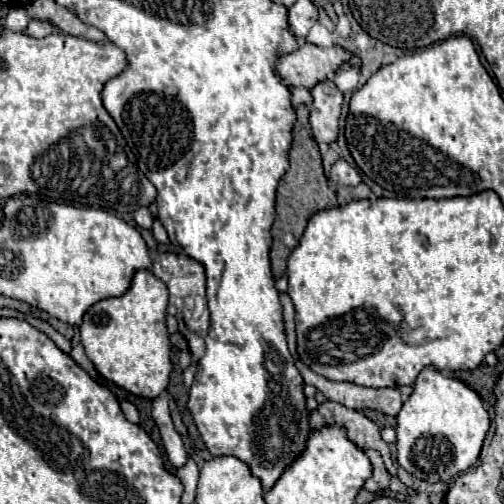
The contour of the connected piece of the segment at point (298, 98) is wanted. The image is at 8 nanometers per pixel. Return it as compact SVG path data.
M294 87L291 94L291 102L294 108L297 108L300 104L309 105L313 101L310 89L307 88Z

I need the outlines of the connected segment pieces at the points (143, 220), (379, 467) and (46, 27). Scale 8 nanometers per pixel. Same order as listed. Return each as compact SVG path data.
M141 206L141 208L137 208L137 210L133 212L133 218L135 218L137 226L141 226L141 228L151 228L153 216L151 216L151 212L149 212L149 208L147 208L147 206Z
M365 450L365 456L371 460L373 464L373 476L365 482L365 490L369 492L383 492L389 488L389 472L385 470L385 464L383 464L383 458L377 450Z
M29 20L29 26L27 26L27 34L29 36L35 36L35 38L43 38L47 34L55 32L55 28L49 24L49 22L41 22L41 20Z

